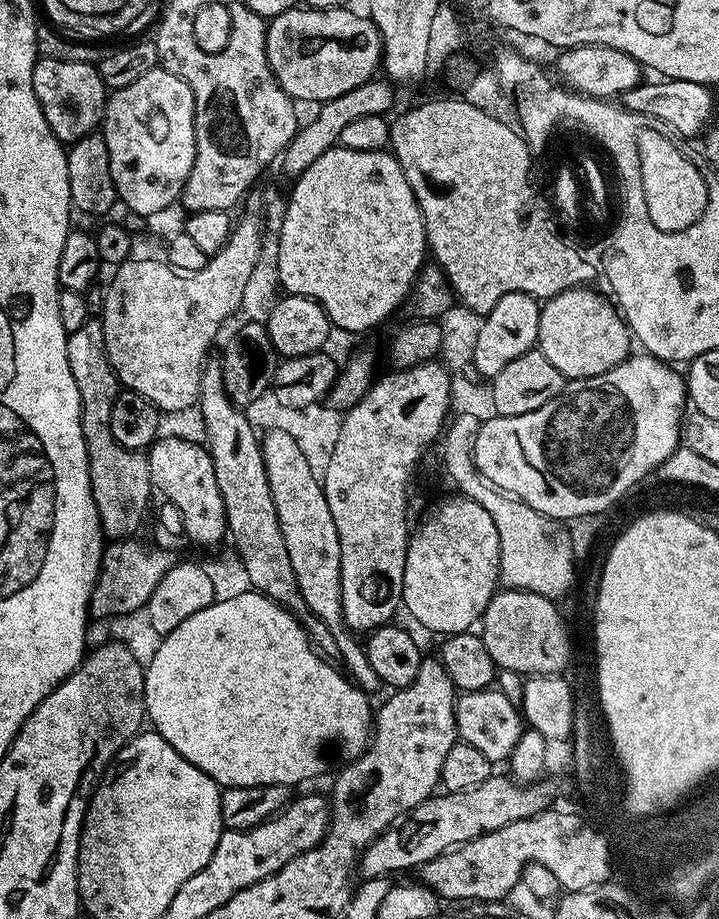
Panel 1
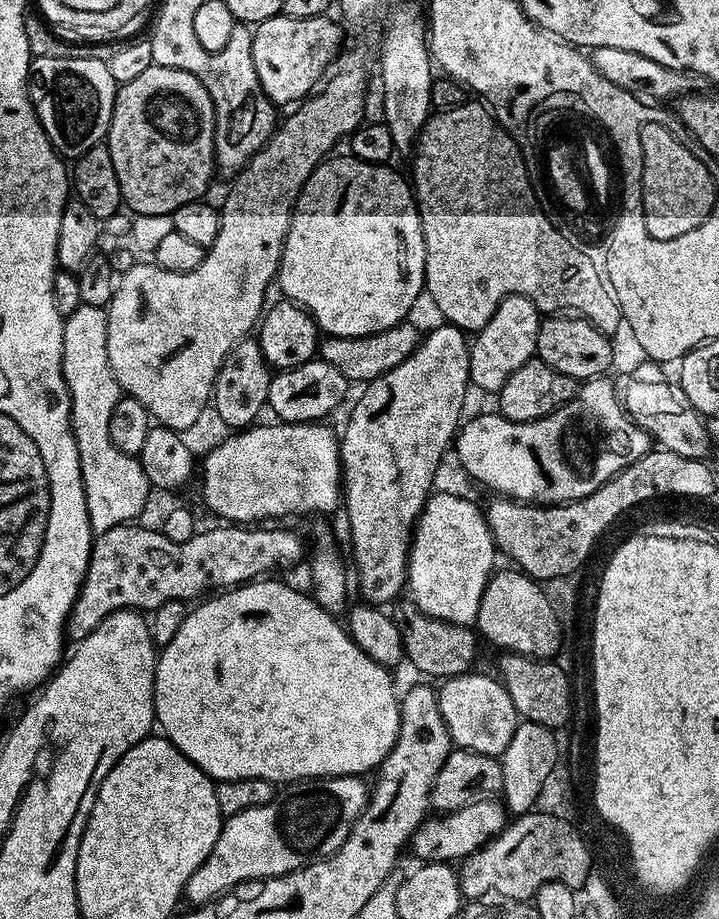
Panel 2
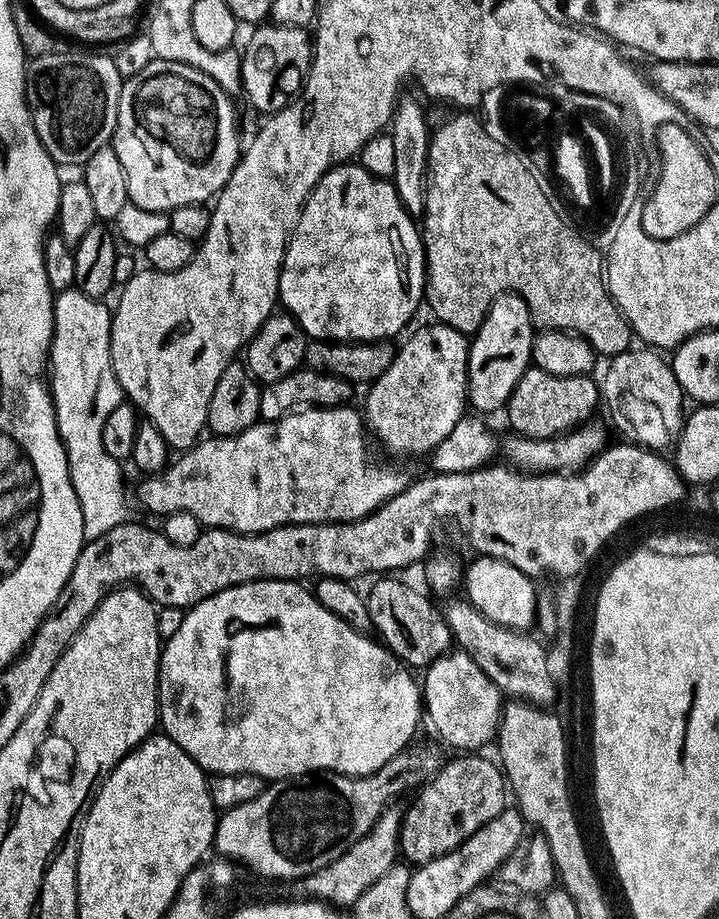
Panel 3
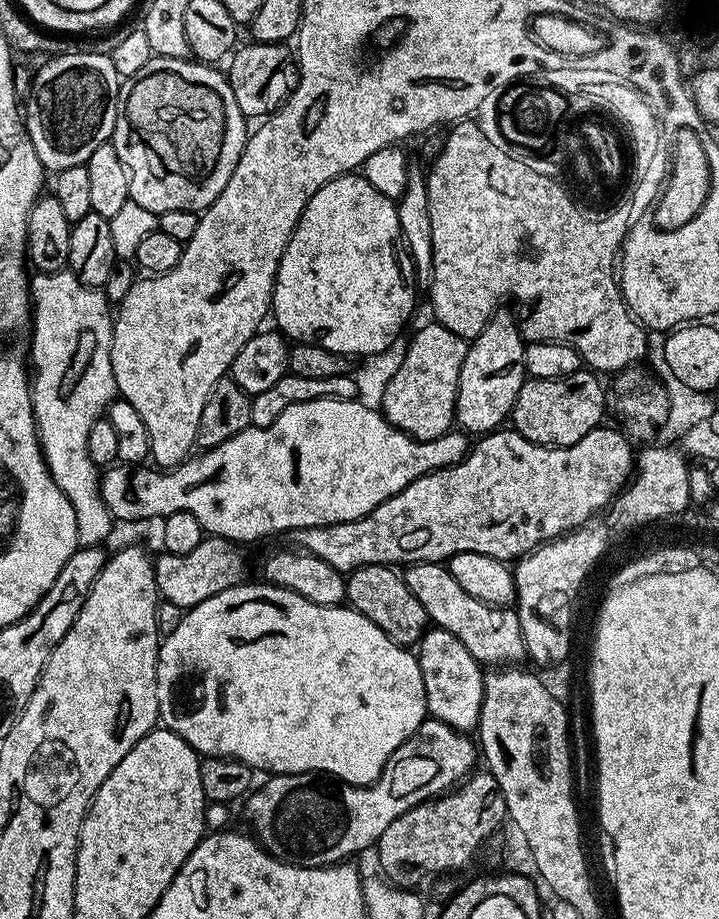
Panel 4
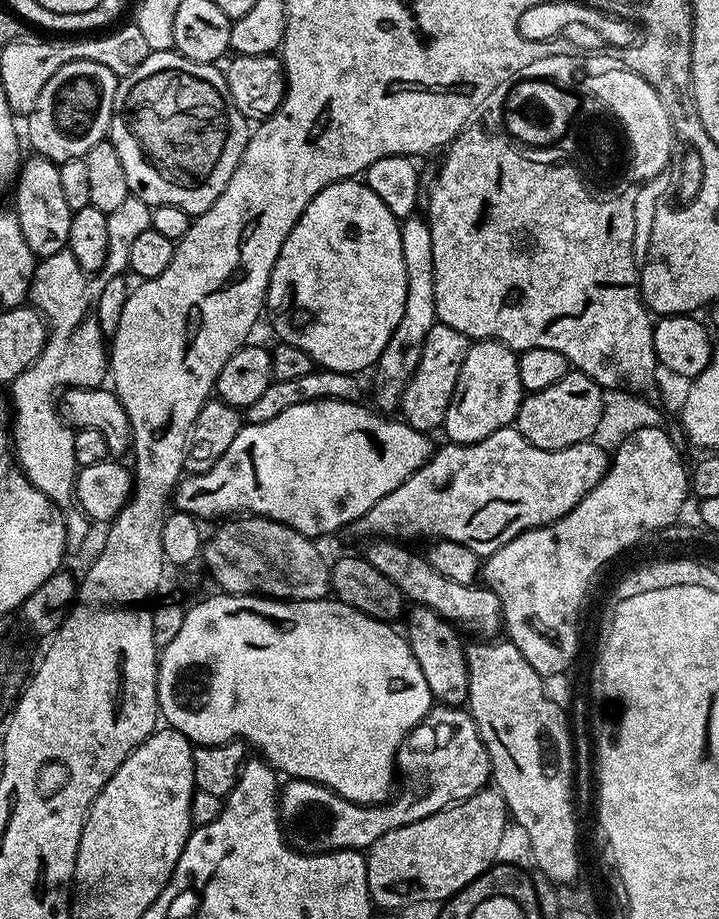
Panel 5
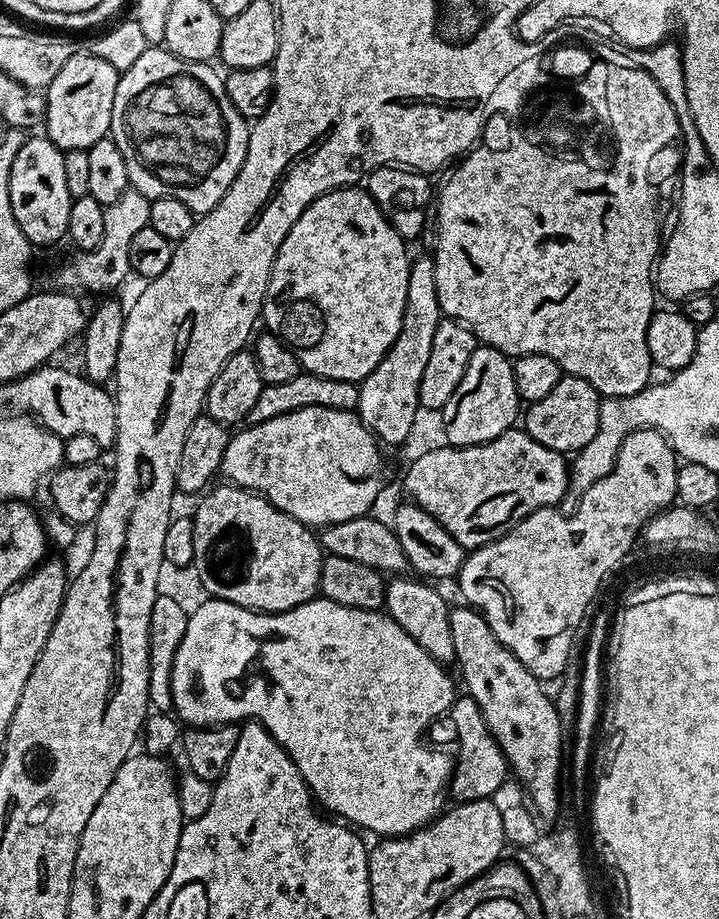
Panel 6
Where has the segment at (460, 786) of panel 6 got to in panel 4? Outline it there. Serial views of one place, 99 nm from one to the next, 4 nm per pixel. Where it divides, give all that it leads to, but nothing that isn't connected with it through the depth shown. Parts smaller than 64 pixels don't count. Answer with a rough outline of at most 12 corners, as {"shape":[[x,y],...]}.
{"shape":[[425,718],[367,786],[269,775],[246,800],[271,856],[352,858],[477,767]]}

